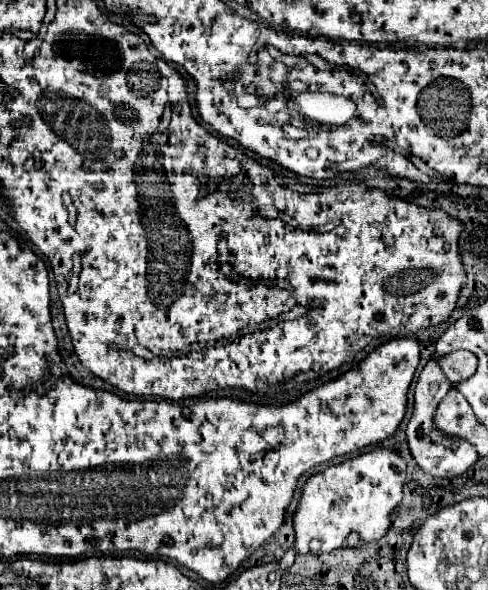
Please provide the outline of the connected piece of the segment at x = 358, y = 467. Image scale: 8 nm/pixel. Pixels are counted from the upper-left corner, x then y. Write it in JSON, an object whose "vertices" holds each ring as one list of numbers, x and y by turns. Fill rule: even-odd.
{"vertices":[[387,448,365,452,313,474,303,486,303,494,293,516,295,554,329,554,339,550,345,546,349,530,357,530,365,542,377,542,387,536,391,512,403,500,405,474,405,460]]}

